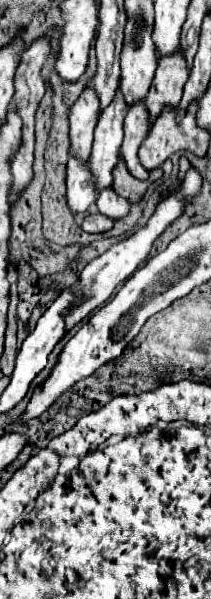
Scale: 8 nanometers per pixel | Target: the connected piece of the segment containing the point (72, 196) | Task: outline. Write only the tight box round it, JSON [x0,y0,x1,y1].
[67,155,99,213]

